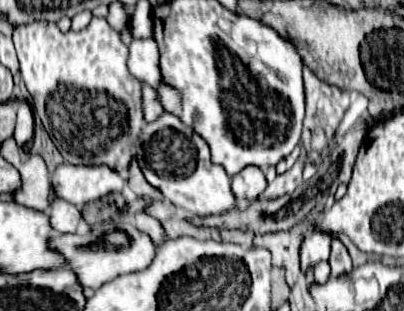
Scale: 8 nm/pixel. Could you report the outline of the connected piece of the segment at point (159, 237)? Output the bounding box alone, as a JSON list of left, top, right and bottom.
[136,213,166,245]

